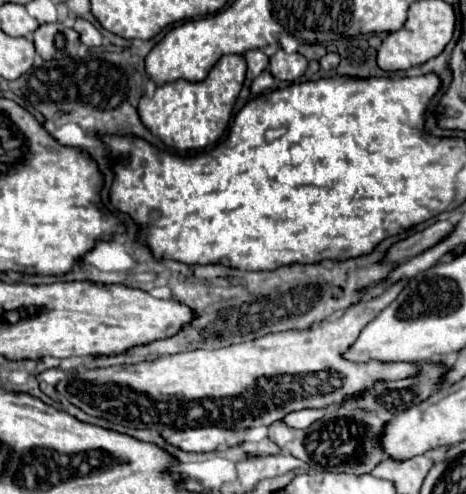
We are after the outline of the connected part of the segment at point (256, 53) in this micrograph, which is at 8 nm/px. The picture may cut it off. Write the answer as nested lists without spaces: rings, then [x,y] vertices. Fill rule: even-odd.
[[[248,50],[244,54],[244,58],[246,58],[246,64],[248,64],[248,74],[246,74],[248,80],[256,78],[262,70],[266,70],[268,62],[270,62],[270,58],[262,50]]]

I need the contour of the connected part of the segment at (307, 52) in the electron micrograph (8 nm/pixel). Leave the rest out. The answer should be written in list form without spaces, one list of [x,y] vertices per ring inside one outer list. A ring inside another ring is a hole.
[[[302,43],[299,46],[299,53],[307,60],[319,60],[327,51],[326,48],[319,44]]]

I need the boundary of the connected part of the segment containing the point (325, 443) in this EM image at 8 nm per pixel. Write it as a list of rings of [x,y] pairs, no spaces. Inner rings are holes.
[[[348,404],[348,406],[330,408],[330,412],[322,420],[316,420],[308,430],[296,430],[286,426],[282,420],[278,420],[270,426],[268,438],[276,442],[284,452],[306,462],[316,472],[370,474],[380,462],[388,458],[386,452],[382,452],[382,444],[378,444],[384,426],[386,420],[380,418],[376,412],[366,412],[362,408],[354,408],[354,404]]]

